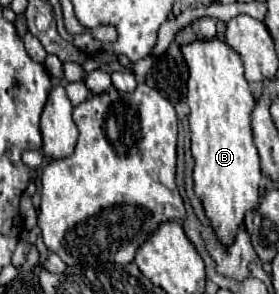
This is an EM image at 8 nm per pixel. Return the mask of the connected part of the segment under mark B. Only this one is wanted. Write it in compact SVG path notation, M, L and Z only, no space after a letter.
M192 42L182 46L182 54L190 68L188 106L194 158L194 192L200 198L204 214L214 232L218 232L222 240L230 240L230 236L244 226L246 214L256 208L260 198L260 156L252 142L250 130L250 114L256 100L244 78L240 56L226 42Z

